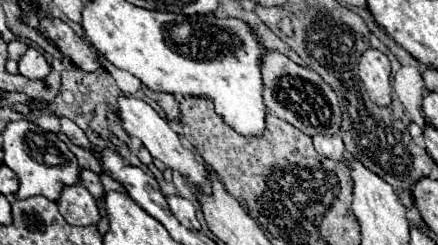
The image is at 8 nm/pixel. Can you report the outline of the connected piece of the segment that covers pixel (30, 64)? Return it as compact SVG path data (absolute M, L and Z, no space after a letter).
M30 47L24 53L24 57L18 61L18 65L20 65L20 73L28 79L44 79L52 69L48 59L44 57L44 53L40 53L34 47Z

